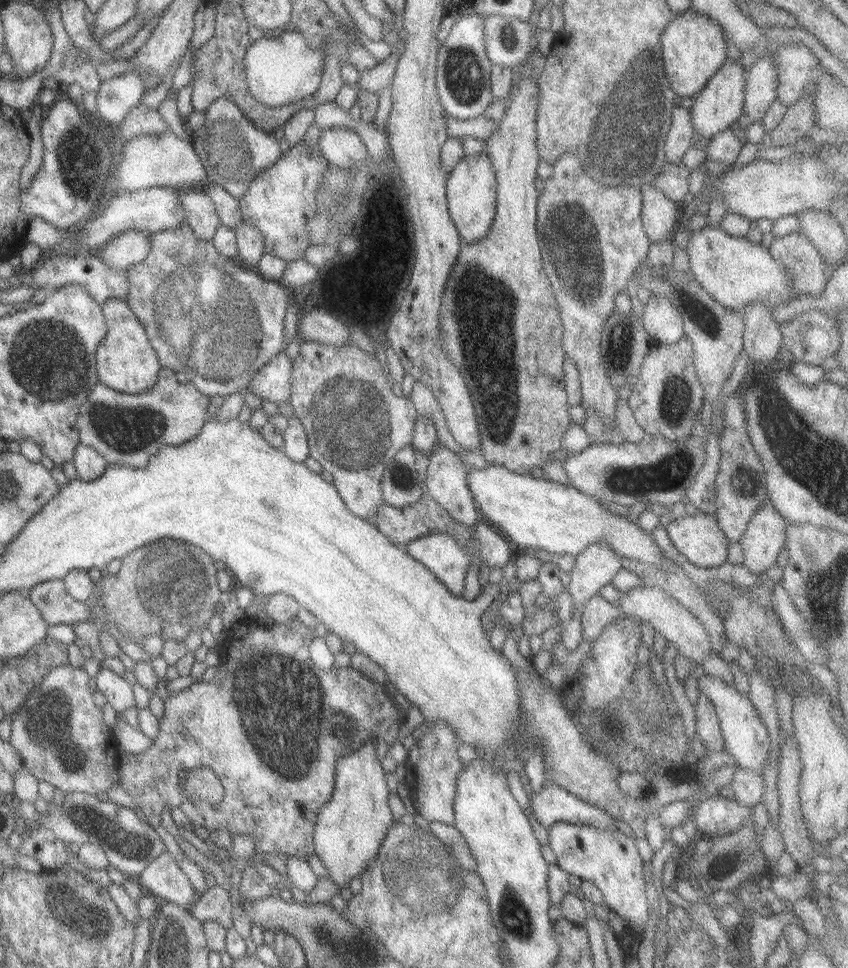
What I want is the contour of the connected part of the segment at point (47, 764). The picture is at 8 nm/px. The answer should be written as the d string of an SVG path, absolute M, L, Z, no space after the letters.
M69 664L54 666L27 693L11 715L11 734L7 742L17 751L22 766L37 780L57 788L63 796L72 792L93 796L107 791L115 782L118 784L118 756L121 751L111 729L103 722L101 710L91 701L95 688L93 678L87 676L80 667Z

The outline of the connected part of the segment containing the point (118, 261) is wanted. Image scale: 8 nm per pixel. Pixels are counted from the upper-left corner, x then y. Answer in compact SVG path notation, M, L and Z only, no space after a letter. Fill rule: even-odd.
M126 230L110 238L104 248L99 250L97 256L105 266L125 271L128 266L141 262L147 256L150 249L148 235L148 232L142 230Z

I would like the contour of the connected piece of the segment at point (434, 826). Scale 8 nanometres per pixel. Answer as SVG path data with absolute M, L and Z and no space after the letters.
M440 822L428 823L427 829L436 839L443 841L451 853L451 856L458 862L457 866L463 870L471 870L475 872L475 864L471 853L464 838L457 832L452 825L446 825Z

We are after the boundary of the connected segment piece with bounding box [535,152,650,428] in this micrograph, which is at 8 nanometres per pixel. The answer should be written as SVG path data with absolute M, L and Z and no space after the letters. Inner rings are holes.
M570 152L558 156L552 164L552 175L544 181L544 189L536 201L535 228L541 248L542 271L550 282L559 322L562 324L561 348L564 358L571 358L578 372L580 407L595 412L605 428L613 426L617 393L602 365L599 341L605 321L615 311L615 295L629 291L627 281L633 277L638 264L646 258L650 240L642 229L640 209L640 187L603 186L583 172L580 160Z

